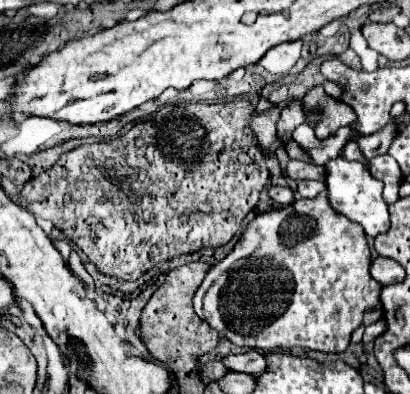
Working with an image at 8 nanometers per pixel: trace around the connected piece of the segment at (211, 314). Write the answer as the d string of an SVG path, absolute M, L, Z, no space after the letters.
M322 190L316 198L302 198L296 200L294 204L280 208L280 210L270 210L264 214L258 214L248 228L244 230L242 238L236 242L234 250L218 264L214 264L204 282L200 284L200 288L194 294L194 312L208 324L212 324L212 328L216 328L222 336L226 336L232 344L236 346L246 346L246 348L258 348L258 350L276 350L276 348L310 348L310 350L320 350L320 352L344 352L350 344L350 334L354 332L354 328L358 328L362 324L362 314L364 310L376 306L380 302L380 290L382 286L370 276L370 248L364 236L364 230L360 228L360 224L348 220L346 216L340 216L338 212L332 210L332 206L328 204L328 192Z

